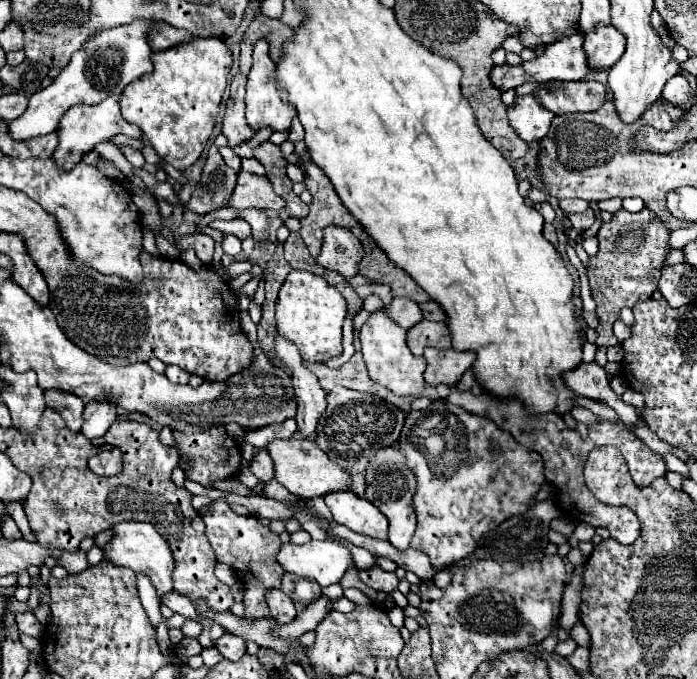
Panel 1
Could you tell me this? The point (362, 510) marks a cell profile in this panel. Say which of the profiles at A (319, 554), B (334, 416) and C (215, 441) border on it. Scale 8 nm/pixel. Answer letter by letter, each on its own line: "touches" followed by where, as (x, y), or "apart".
A: apart
B: touches (355, 493)
C: apart

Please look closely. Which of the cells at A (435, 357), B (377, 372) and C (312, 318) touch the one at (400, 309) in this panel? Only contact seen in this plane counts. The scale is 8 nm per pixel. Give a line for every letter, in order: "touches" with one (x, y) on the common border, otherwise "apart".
A: apart
B: touches (392, 320)
C: apart

